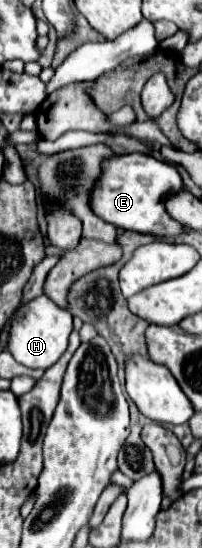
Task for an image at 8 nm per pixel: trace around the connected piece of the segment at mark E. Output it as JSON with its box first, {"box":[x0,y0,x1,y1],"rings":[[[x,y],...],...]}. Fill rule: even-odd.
{"box":[91,153,185,235],"rings":[[[129,153],[117,155],[103,163],[103,175],[91,195],[93,211],[119,229],[149,233],[149,235],[181,235],[185,227],[165,211],[165,199],[183,189],[183,179],[175,165],[159,161],[151,155]]]}

